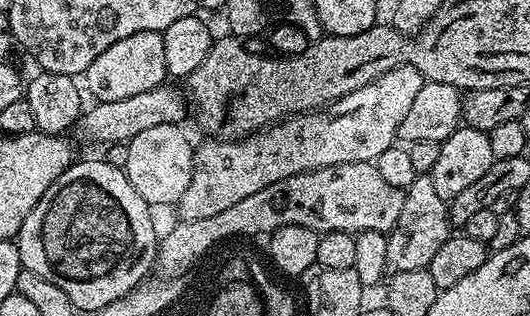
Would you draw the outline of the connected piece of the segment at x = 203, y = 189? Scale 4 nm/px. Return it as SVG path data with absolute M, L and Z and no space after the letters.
M397 66L320 110L281 119L246 138L197 143L192 180L188 180L188 188L176 203L176 210L185 221L200 220L204 216L216 216L216 212L232 208L244 196L252 196L252 192L260 192L260 188L268 188L268 184L276 184L276 180L288 176L332 164L374 162L380 152L395 145L400 120L404 120L412 100L416 100L423 81L414 66Z

